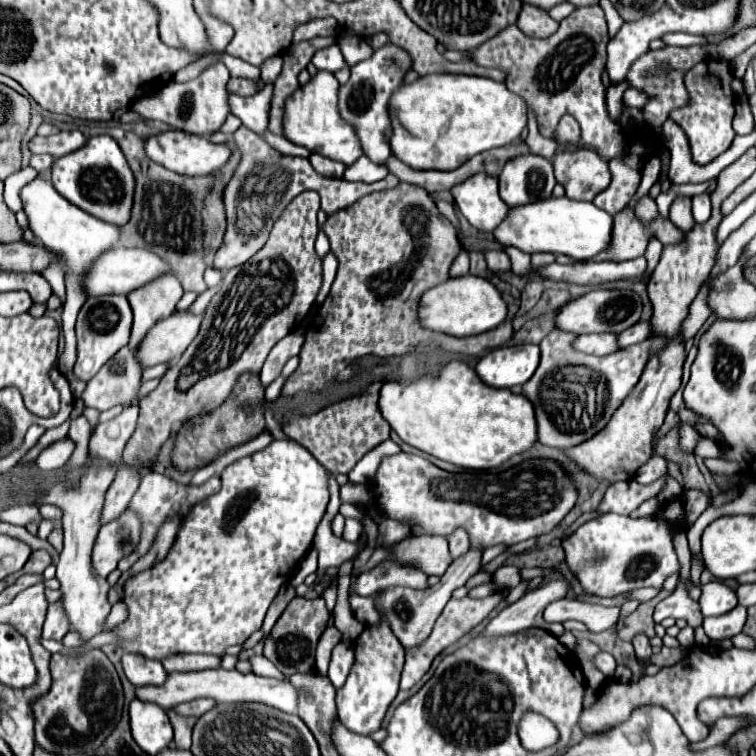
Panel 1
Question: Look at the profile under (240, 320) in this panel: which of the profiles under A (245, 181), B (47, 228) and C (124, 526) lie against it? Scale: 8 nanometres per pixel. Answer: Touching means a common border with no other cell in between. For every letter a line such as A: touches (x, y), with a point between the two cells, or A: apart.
A: touches (274, 224)
B: apart
C: touches (116, 518)

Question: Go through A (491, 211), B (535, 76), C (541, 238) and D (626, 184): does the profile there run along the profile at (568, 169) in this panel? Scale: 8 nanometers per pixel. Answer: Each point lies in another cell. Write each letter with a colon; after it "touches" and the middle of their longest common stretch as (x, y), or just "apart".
A: apart
B: touches (597, 152)
C: touches (578, 199)
D: touches (608, 184)

